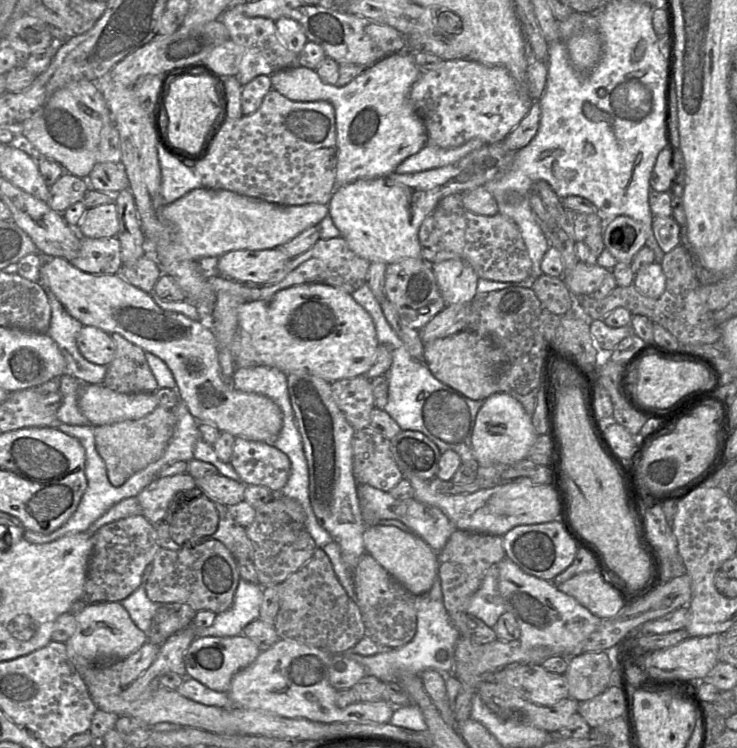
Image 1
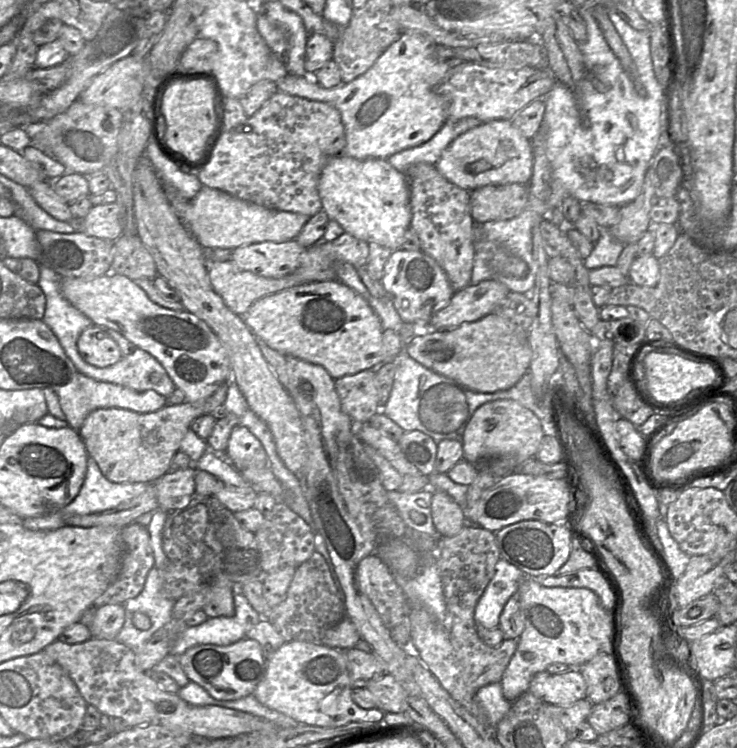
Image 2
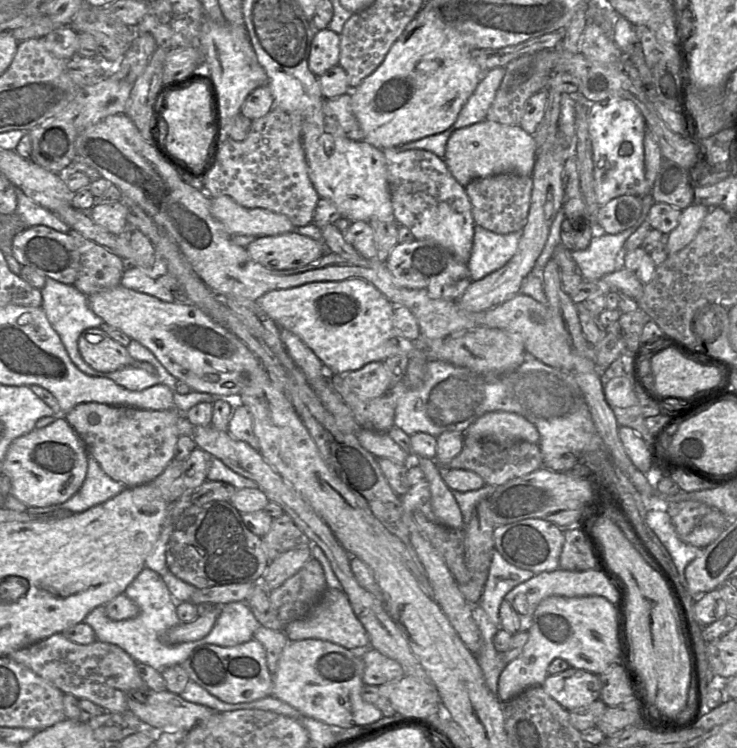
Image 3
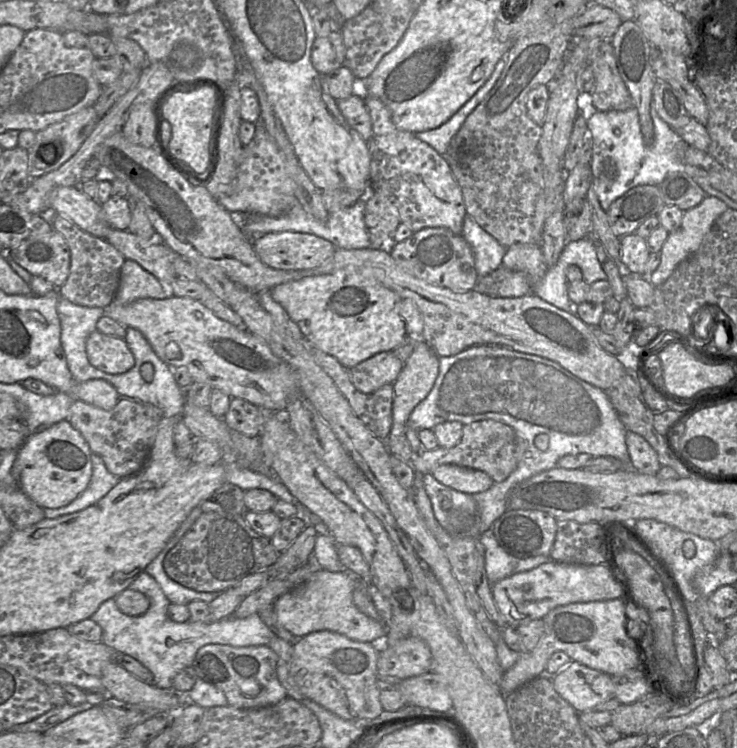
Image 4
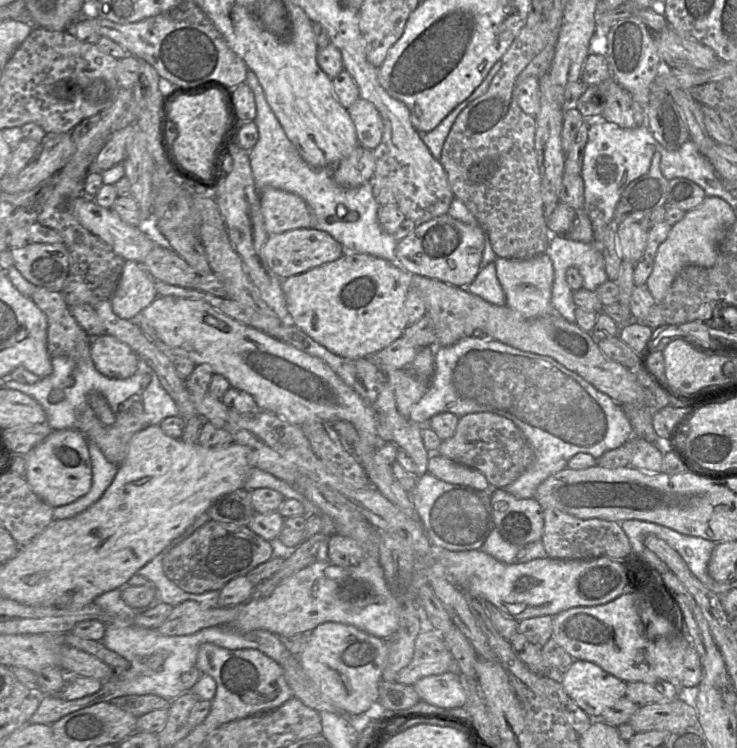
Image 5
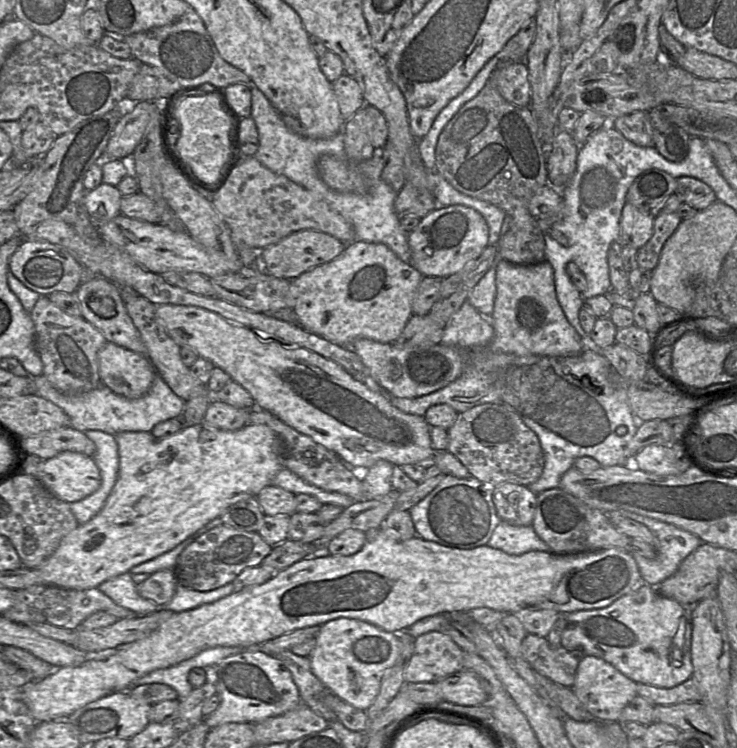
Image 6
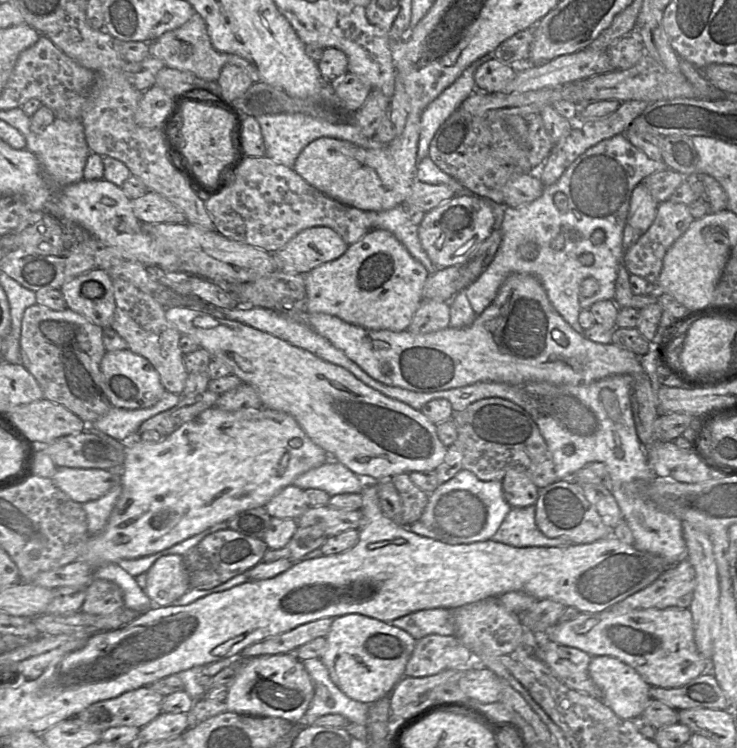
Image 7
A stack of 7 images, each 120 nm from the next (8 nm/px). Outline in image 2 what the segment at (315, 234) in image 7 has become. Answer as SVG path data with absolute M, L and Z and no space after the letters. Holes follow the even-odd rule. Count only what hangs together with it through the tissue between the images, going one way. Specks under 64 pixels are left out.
M295 239L286 242L265 241L237 247L232 261L240 269L266 278L282 278L299 266L307 248Z

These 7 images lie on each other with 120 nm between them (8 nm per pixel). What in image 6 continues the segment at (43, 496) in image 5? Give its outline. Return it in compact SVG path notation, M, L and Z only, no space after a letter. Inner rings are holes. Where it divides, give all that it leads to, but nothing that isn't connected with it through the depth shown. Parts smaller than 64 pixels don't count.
M65 451L42 460L38 470L41 484L66 503L86 498L101 485L100 471L93 459L77 452Z

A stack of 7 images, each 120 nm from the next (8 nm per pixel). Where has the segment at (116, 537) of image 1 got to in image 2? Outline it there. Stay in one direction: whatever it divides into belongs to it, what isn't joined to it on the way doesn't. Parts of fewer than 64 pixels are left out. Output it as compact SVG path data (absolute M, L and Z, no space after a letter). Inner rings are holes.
M133 522L121 528L118 574L92 606L98 608L106 604L123 604L138 596L143 590L148 572L153 567L154 556L147 527Z

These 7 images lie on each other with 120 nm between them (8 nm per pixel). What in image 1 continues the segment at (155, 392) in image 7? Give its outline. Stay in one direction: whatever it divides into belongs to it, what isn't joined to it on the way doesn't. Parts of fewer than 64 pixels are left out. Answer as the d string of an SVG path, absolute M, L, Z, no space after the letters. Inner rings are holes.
M83 326L77 336L81 355L91 363L108 366L115 357L116 344L111 335L94 326Z

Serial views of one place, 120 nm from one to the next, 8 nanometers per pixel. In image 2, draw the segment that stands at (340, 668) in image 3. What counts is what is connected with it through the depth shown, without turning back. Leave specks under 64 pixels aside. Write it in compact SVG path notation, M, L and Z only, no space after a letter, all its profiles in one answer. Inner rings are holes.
M290 641L266 660L264 676L252 695L264 706L311 726L337 727L350 722L381 721L385 712L359 707L351 697L352 689L342 651L322 643Z

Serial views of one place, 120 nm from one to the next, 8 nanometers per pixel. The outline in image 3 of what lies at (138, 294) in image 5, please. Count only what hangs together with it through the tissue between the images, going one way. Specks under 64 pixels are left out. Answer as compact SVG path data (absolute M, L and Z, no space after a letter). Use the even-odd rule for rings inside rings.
M136 266L126 267L120 285L136 292L148 294L166 303L176 302L169 291L157 283L156 274Z

